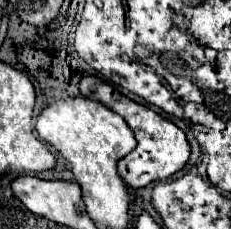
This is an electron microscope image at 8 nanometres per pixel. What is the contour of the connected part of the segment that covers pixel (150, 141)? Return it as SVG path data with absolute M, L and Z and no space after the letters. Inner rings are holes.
M83 76L79 88L81 88L83 96L95 98L95 100L103 102L105 106L113 108L119 116L125 118L125 122L133 130L133 134L137 138L137 146L133 148L131 154L121 158L119 164L117 164L119 176L129 188L143 188L143 186L147 186L147 184L151 184L155 180L165 180L165 178L173 176L175 172L179 172L187 164L191 148L189 148L189 142L187 142L183 130L179 130L173 122L159 116L151 108L129 100L127 96L123 96L119 90L115 90L111 84L107 84L99 76Z

